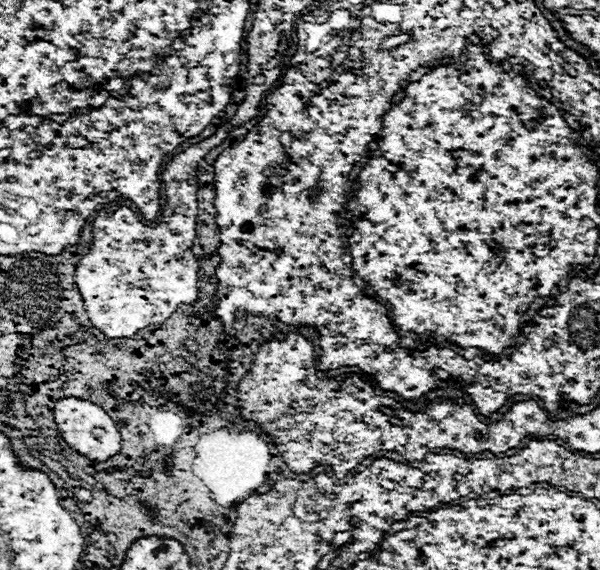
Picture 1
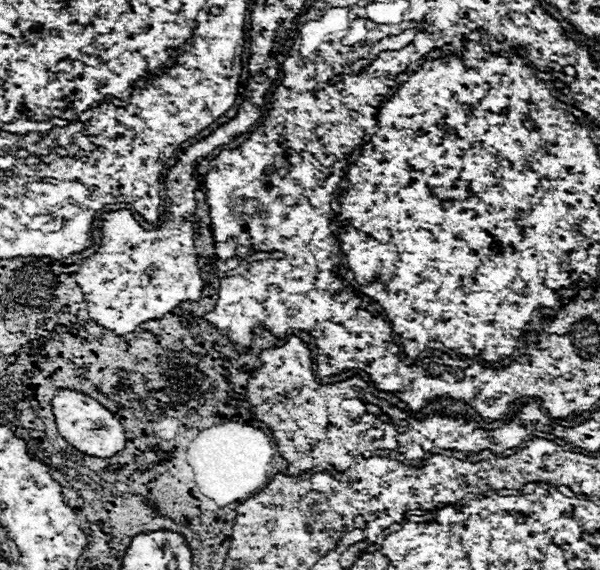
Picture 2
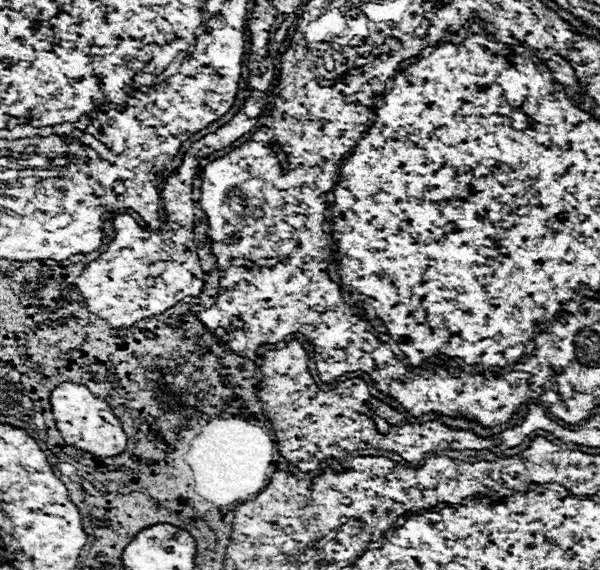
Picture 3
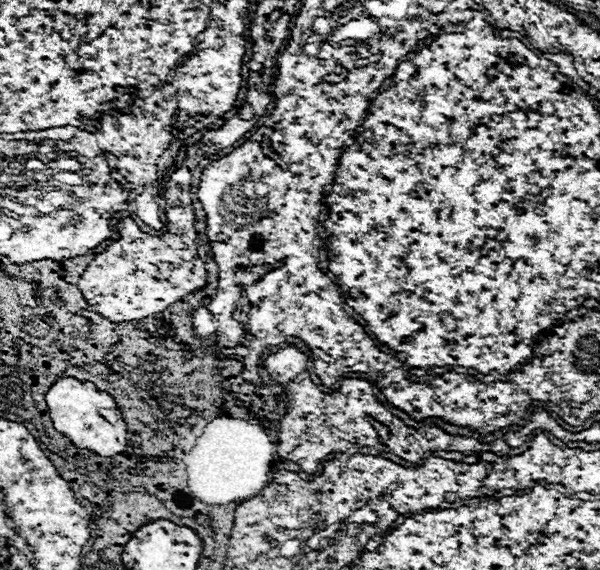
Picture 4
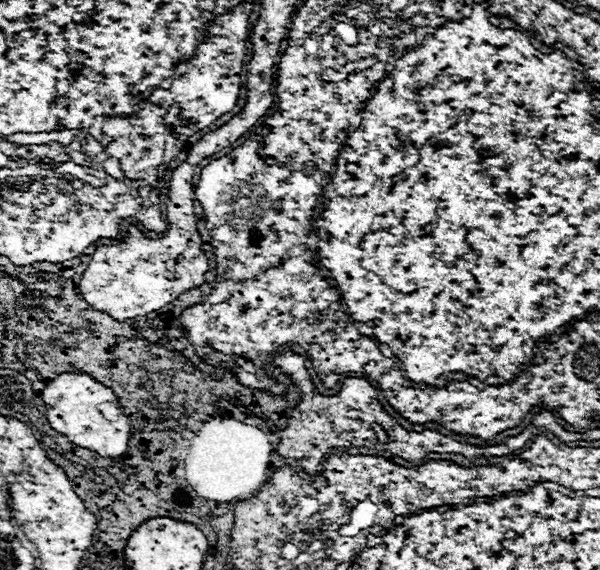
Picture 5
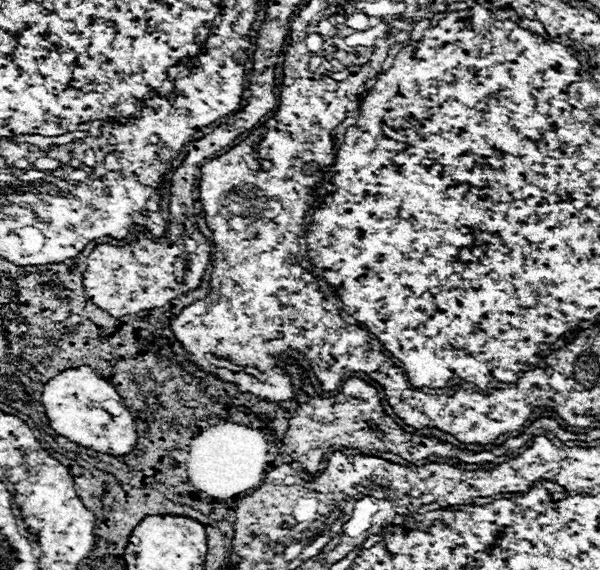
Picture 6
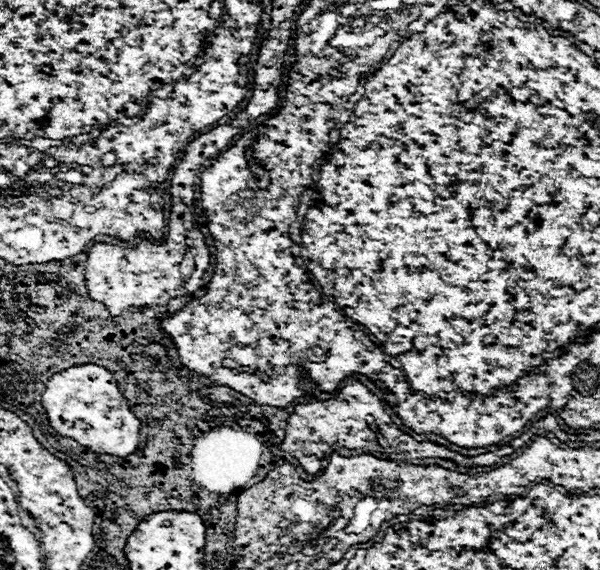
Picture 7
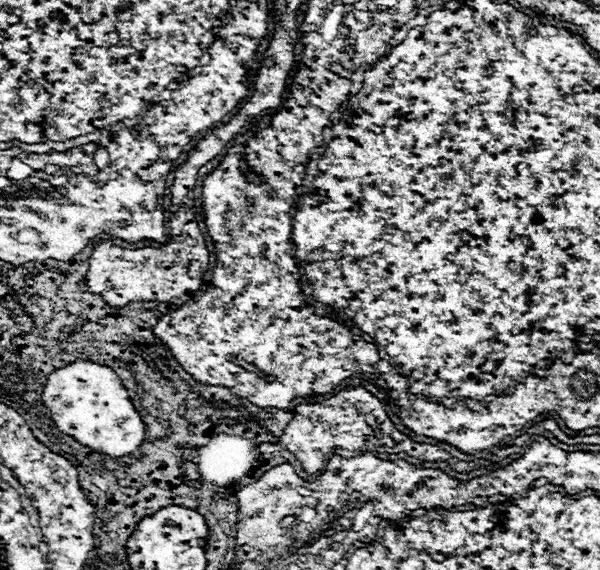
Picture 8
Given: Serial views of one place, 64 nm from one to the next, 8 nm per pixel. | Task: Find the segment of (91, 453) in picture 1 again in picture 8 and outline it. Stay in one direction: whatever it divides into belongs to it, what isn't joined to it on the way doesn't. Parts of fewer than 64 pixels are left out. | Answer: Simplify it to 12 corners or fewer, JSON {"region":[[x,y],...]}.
{"region":[[76,360],[48,376],[58,430],[116,458],[146,424],[108,366]]}

